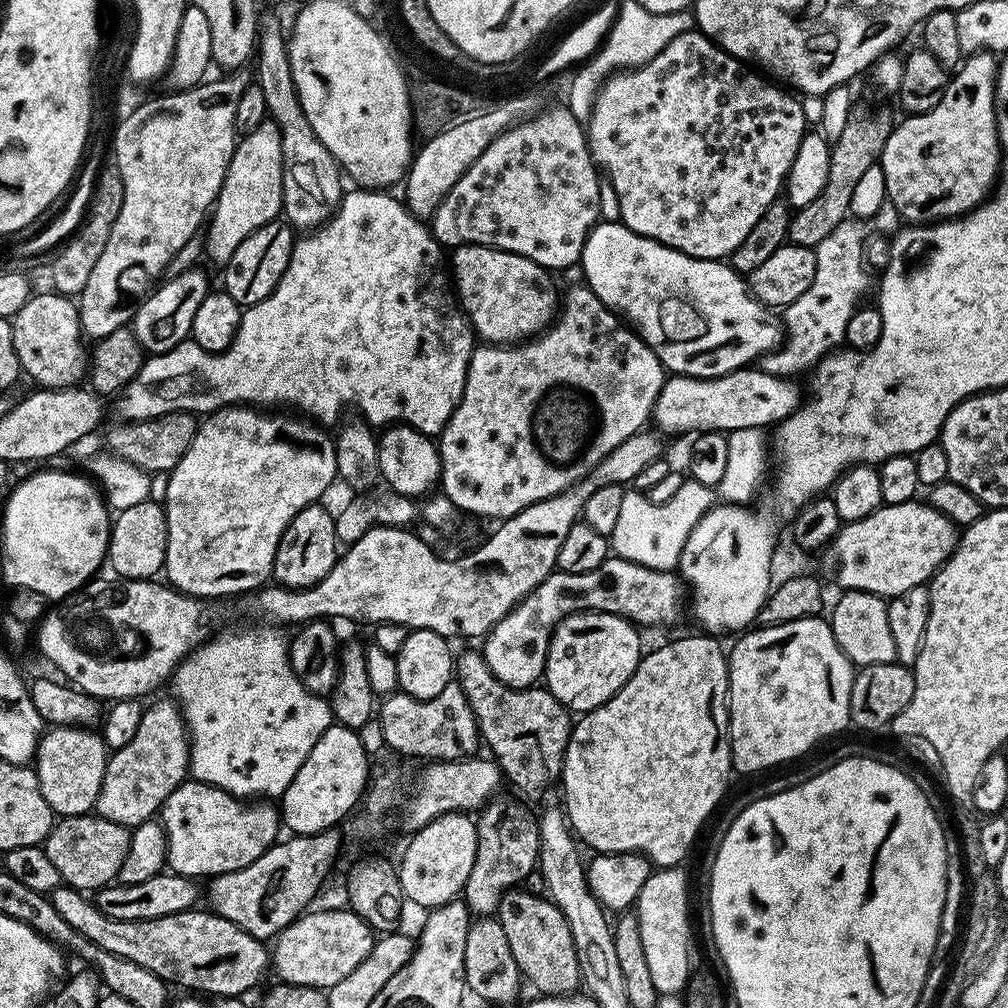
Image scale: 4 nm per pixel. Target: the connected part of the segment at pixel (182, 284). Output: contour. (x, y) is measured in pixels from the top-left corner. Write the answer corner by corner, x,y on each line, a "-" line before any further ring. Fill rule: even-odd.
180,272
173,280
165,279
157,292
152,292
140,308
135,309
130,327
145,353
169,352
174,346
185,343
189,339
194,322
194,314
198,314
198,306
207,298
210,285
204,272

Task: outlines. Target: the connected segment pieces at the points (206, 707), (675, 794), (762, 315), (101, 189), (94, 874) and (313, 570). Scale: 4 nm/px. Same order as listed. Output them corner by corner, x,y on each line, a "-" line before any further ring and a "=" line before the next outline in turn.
276,626
256,627
260,628
217,631
176,665
170,685
188,725
191,779
213,784
237,798
280,798
334,717
331,703
323,695
311,692
294,674
288,657
289,637
284,637
=
699,634
700,636
680,636
677,640
672,640
669,644
664,644
661,648
656,648
653,652
645,651
641,655
638,666
634,670
634,674
630,674
630,678
625,682
616,693
611,696
602,706
598,706
593,712
585,712
573,723
572,733
568,736
568,745
564,751
564,771
562,773
562,785
564,784
564,796
562,795
562,807
566,813
567,823
570,825
571,831
574,833
575,839
581,845
589,844
596,854
607,854
609,852
638,852
648,857
657,869
674,868
681,863
680,859
689,851
693,851
694,845
699,837
701,828
709,823
710,817
717,811
718,805
725,799
724,791
728,788
728,775
733,775
732,766
732,742
728,738
728,656
720,649
720,644
715,635
=
622,222
597,223
596,227
588,233
586,242
582,246
582,254
578,261
578,268
584,271
583,283
592,293
603,303
611,312
623,318
634,329
640,339
647,342
650,350
660,359
669,373
678,376
697,376
698,378
714,378
715,376
724,376
728,372
736,372
739,368
751,365
753,361
767,352
773,352
779,348
785,341
784,325
781,317
777,315
768,305
760,303
752,295
745,277
741,273
732,269
731,263
721,262
718,260
699,260
693,256
687,256
684,252
679,252
673,248
668,248
664,244
659,244
656,240
646,238
634,230
630,230
=
108,162
96,180
96,189
92,192
92,213
89,214
84,229
82,224
79,231
59,249
61,252
57,254
56,261
52,264
53,286
51,287
57,293
69,298
79,297
80,291
84,289
87,279
90,278
90,270
94,270
94,262
98,262
98,254
102,254
106,246
106,238
110,238
114,218
118,218
118,210
122,210
123,193
122,174
115,162
=
89,814
87,816
65,816
57,819
53,823
52,831
48,833
48,839
44,841
42,847
46,858
54,862
58,869
61,881
69,888
77,890
99,890
111,885
119,877
120,867
126,858
126,850
130,850
131,831
118,822
110,822
106,818
=
319,503
309,504
286,526
282,538
278,542
278,550
274,554
274,566
271,579
281,588
309,588
336,565
338,559
338,541
335,536
333,513
320,508

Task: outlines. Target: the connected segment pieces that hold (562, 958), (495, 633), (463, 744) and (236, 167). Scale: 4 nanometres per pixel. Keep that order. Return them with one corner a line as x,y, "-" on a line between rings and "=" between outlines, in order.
520,886
509,889
494,913
510,941
510,954
514,954
514,962
518,962
521,977
527,983
529,980
537,988
537,993
545,996
575,993
582,983
570,926
567,925
562,910
550,899
543,895
531,896
524,890
=
609,558
602,562
594,570
586,570
582,574
570,574
569,572
553,571
547,576
526,599
521,600
516,607
506,614
506,618
499,620
482,640
482,651
486,666
502,682
511,688
533,687
544,675
544,663
548,653
548,643
552,632
560,625
560,622
572,616
576,612
605,612
622,616
626,620
643,624
672,624
680,616
680,588
682,581
675,571
659,572
650,570
646,566
638,566
629,560
=
458,682
448,684
438,698
429,700
415,700
399,690
385,695
378,704
378,719
389,749
404,756
421,756
424,762
462,760
471,757
475,753
472,751
482,744
474,710
470,710
470,702
466,702
466,694
=
270,118
264,119
253,133
248,136
239,137
234,154
230,158
230,166
224,175
224,181
220,187
220,193
216,196
216,203
210,212
210,219
206,224
206,232
208,228
208,256
217,266
223,266
228,263
229,258
234,254
234,250
238,250
238,246
242,246
242,242
250,234
254,234
254,230
258,230
262,226
273,223
281,215
284,207
284,163
282,162
282,134
278,130
276,123

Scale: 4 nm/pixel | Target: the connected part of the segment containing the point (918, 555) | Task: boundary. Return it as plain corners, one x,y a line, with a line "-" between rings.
919,499
901,504
881,503
866,518
847,521
832,541
823,549
825,581
833,580
840,590
872,592
875,596
891,598
910,590
910,586
927,585
937,568
941,568
956,548
958,526
946,514

